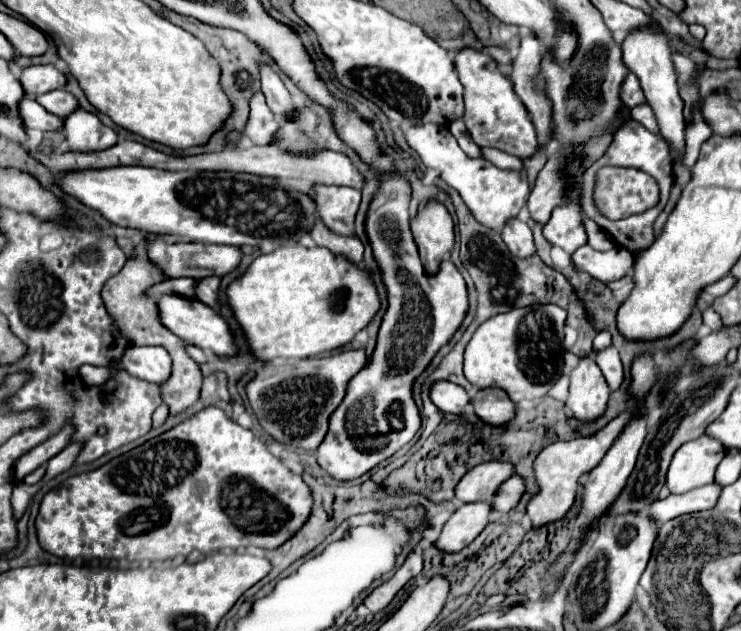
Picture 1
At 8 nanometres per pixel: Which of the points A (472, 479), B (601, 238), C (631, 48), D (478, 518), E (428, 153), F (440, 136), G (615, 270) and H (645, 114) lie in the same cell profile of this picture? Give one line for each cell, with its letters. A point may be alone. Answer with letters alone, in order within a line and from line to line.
A
B
C
D
E F
G
H

